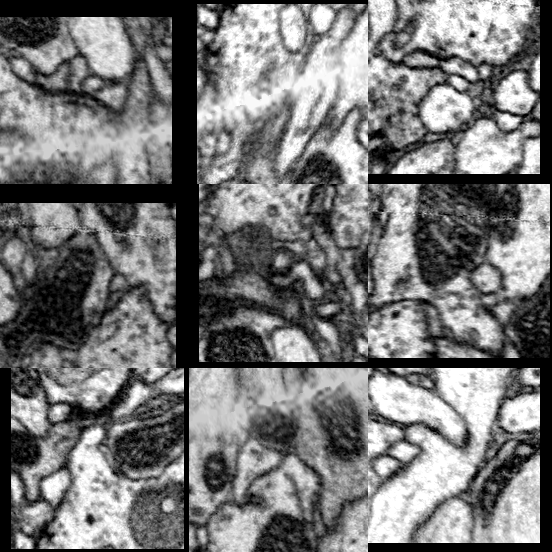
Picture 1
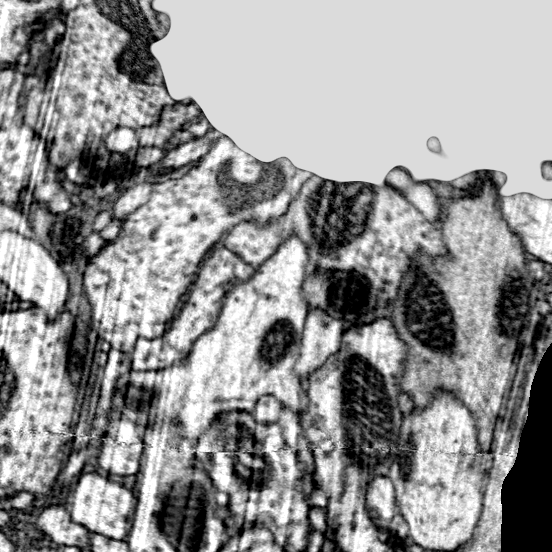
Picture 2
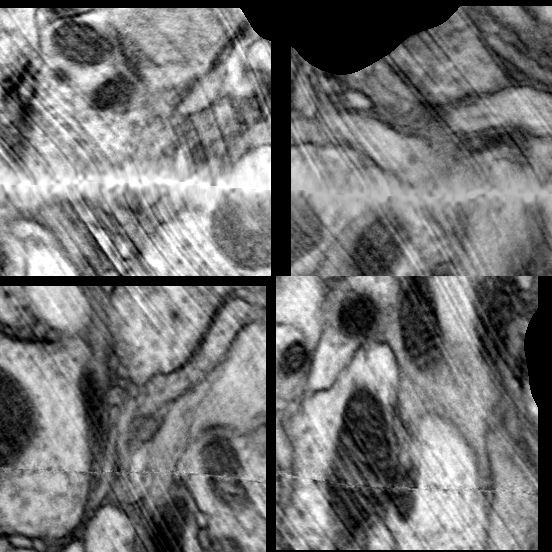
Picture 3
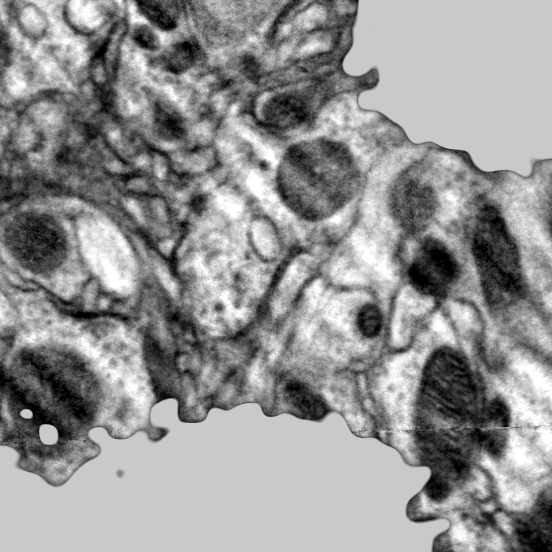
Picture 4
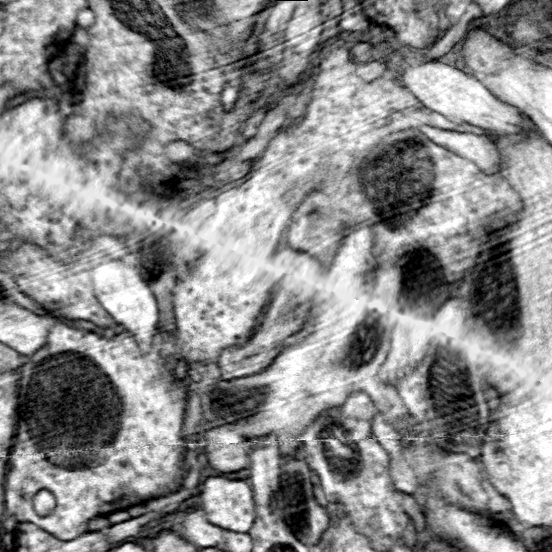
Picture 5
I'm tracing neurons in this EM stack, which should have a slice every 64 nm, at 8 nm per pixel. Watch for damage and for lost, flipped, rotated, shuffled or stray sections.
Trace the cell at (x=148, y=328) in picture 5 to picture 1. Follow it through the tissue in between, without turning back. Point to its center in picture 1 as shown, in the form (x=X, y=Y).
(x=97, y=29)

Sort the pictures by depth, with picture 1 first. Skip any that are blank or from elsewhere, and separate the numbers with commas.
1, 4, 3, 2, 5

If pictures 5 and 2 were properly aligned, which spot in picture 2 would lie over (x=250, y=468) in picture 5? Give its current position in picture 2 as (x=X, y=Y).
(x=139, y=475)

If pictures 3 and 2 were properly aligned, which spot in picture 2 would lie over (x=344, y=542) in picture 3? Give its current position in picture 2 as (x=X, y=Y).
(x=357, y=505)

